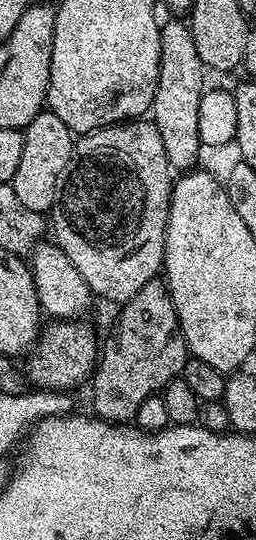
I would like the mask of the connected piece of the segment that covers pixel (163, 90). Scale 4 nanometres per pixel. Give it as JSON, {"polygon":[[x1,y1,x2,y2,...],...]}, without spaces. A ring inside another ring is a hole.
{"polygon":[[172,19,176,20,160,25,160,73,154,102,150,109,150,120,156,125,158,134,162,134,162,146,166,146,169,165,176,170,192,170,197,167,196,155,202,151,198,134,198,106,202,106,202,98,206,91,206,83,204,84,206,69,202,58,198,58,198,46,194,46,194,34,191,27,185,21,184,24,180,21,183,19]]}

